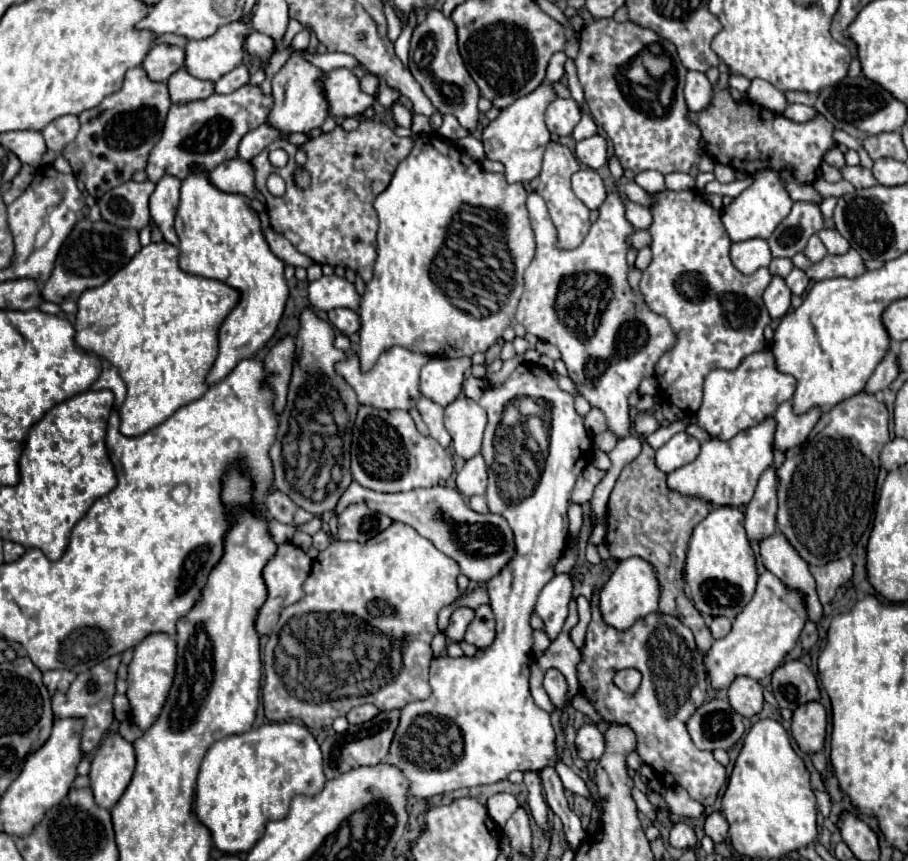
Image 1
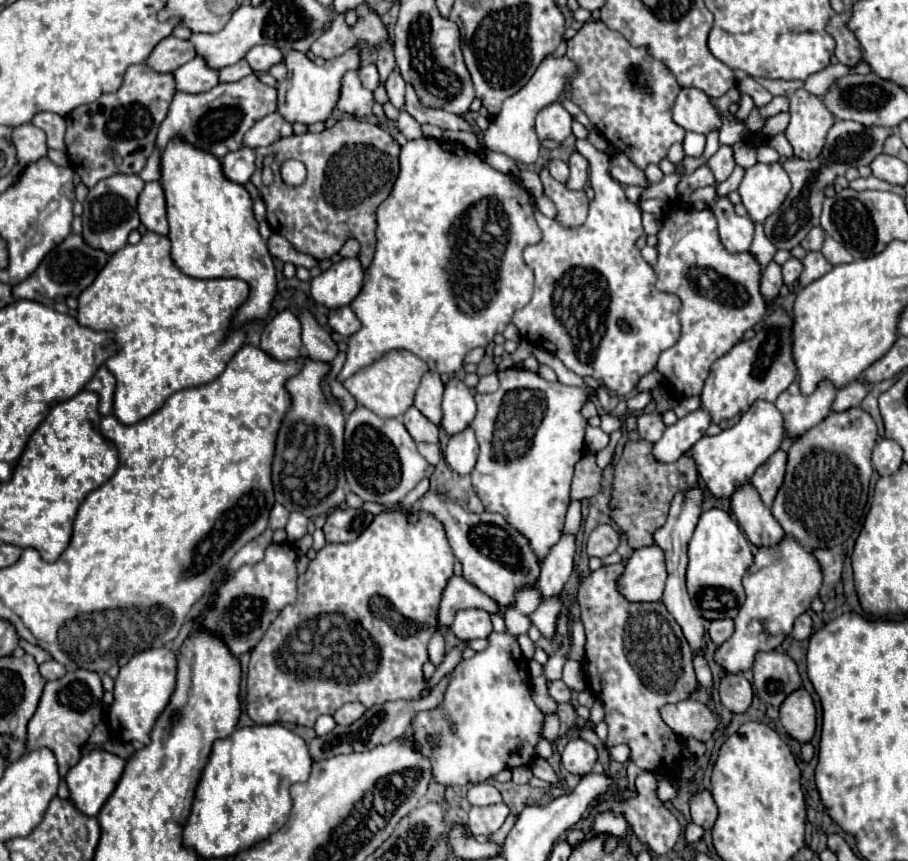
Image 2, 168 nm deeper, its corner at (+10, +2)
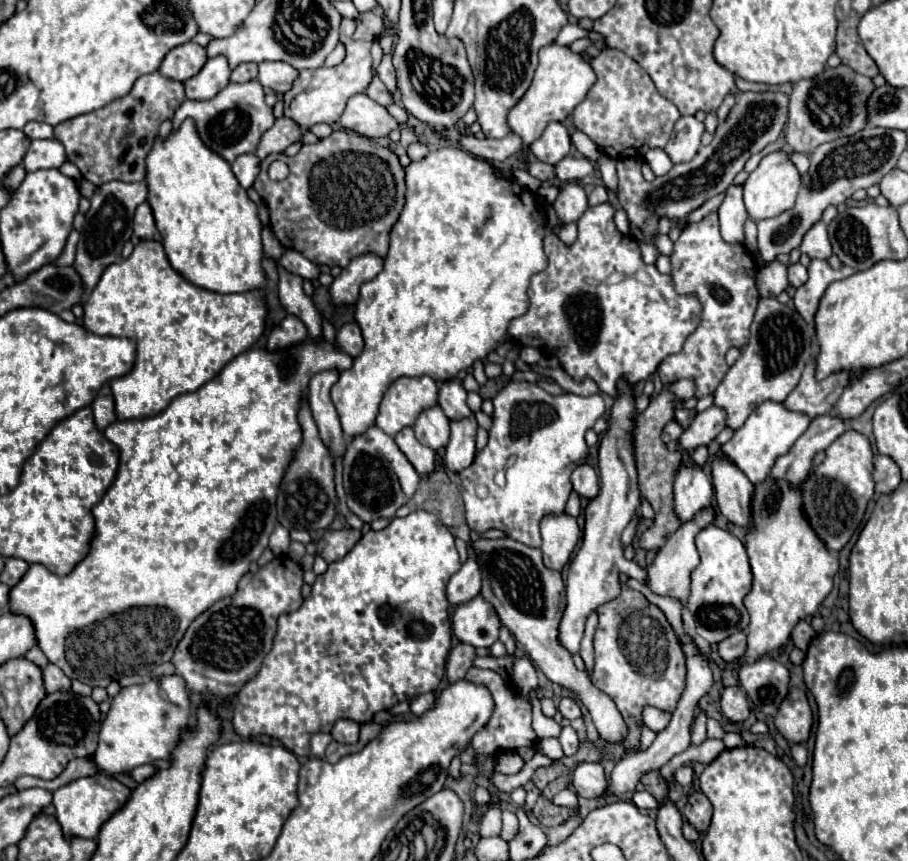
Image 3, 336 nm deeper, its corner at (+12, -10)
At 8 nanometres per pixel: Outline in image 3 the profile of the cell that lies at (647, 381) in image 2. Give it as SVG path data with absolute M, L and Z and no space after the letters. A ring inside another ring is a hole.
M682 379L669 384L668 389L679 398L689 399L694 397L695 384L693 380Z

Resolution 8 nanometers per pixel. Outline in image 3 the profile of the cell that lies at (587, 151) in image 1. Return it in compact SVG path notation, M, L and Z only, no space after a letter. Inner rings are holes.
M578 182L564 184L552 206L562 222L578 222L578 218L588 208L588 200L586 200L586 192L582 184Z

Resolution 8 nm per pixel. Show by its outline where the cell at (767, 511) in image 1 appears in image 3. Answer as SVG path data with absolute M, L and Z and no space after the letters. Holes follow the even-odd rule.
M834 414L816 416L806 428L806 432L794 442L790 452L774 462L770 478L786 480L788 486L794 488L800 480L804 480L804 476L808 476L814 454L828 448L828 444L832 444L844 430L846 422L842 418Z

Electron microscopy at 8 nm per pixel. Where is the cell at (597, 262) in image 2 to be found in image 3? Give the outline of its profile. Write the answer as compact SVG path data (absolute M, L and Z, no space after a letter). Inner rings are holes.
M608 202L598 204L598 206L592 206L592 208L588 208L588 210L582 214L582 218L578 220L578 240L576 240L572 246L566 246L556 234L548 234L548 236L544 238L544 252L546 252L546 256L548 256L548 268L546 268L544 272L538 272L536 276L532 276L530 288L528 288L530 308L528 308L528 312L526 312L524 316L512 320L512 324L508 326L508 336L510 336L510 340L512 340L514 344L518 344L518 346L520 346L520 344L522 344L522 346L536 346L536 348L540 348L542 352L554 354L554 356L558 358L560 366L566 370L566 374L572 376L572 380L582 382L584 378L590 378L590 380L594 380L594 382L598 384L600 392L608 394L610 398L616 398L616 396L618 396L618 380L624 378L630 386L634 386L634 384L638 384L640 380L650 378L666 356L680 352L684 340L688 338L688 334L694 332L696 324L700 322L700 302L696 300L696 296L678 296L678 294L674 292L674 288L672 288L672 278L670 278L668 274L660 274L660 272L656 270L656 266L644 264L638 242L636 242L634 238L622 234L622 232L616 228L616 224L614 224L614 208L612 208Z

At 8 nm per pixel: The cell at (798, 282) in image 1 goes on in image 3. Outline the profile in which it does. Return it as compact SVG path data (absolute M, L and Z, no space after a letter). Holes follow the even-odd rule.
M798 262L798 264L792 264L788 266L788 280L790 280L790 286L798 288L804 284L804 280L808 280L808 274L806 274L806 268Z

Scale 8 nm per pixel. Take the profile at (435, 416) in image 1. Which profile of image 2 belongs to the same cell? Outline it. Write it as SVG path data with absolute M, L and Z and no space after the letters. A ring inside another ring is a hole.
M414 406L408 408L408 412L402 418L402 424L406 426L408 434L416 440L416 442L430 442L430 444L438 444L438 426L432 424L428 418L422 416L422 412L418 412Z

